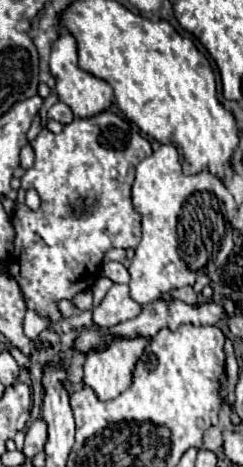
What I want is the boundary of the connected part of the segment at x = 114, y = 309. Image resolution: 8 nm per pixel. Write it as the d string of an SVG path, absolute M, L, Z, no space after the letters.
M112 284L106 298L100 302L98 308L94 308L94 322L100 328L110 328L136 318L140 310L142 306L130 298L126 284Z

